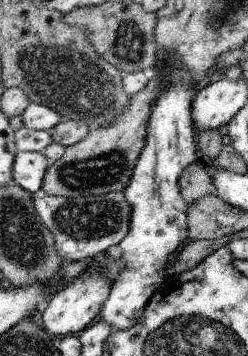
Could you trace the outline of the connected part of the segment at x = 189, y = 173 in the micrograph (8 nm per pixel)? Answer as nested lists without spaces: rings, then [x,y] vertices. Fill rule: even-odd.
[[[193,161],[189,166],[186,166],[181,177],[179,177],[178,185],[182,197],[188,205],[206,194],[215,195],[217,189],[214,180],[207,174],[203,161]]]

